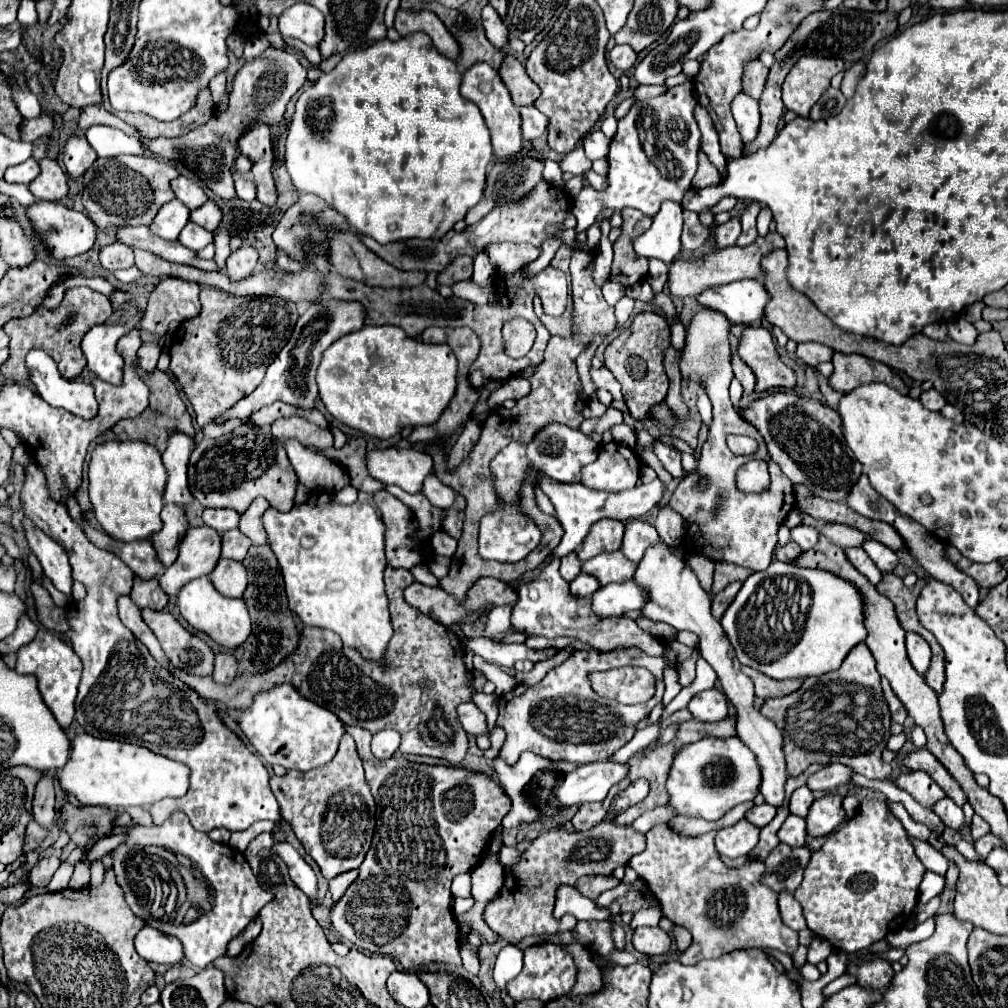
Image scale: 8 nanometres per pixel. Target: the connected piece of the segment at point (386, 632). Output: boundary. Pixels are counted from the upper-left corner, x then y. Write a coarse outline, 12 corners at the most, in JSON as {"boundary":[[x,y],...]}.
{"boundary":[[310,492],[262,516],[290,610],[368,660],[392,638],[384,522]]}

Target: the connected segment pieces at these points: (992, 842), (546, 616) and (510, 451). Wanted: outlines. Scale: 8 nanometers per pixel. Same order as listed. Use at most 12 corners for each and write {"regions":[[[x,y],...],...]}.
{"regions":[[[986,834],[976,840],[976,852],[986,858],[994,848],[1004,846],[998,836]],[[554,560],[518,586],[512,626],[526,636],[576,638],[596,652],[666,642],[632,618],[600,620]],[[566,424],[510,442],[490,462],[500,506],[480,520],[480,556],[518,562],[542,540],[520,510],[538,480],[580,482],[598,444]]]}

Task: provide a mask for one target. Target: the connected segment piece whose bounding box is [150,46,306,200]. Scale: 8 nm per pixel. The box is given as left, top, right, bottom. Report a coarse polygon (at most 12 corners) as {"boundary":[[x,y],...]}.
{"boundary":[[268,48],[236,74],[230,106],[150,150],[236,196],[236,142],[254,120],[280,124],[306,82],[288,50]]}

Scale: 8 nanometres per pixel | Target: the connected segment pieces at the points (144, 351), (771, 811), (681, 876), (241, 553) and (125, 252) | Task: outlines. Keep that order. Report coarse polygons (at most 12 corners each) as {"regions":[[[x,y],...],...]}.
{"regions":[[[142,344],[138,350],[140,368],[152,372],[156,368],[160,346]],[[768,804],[754,806],[746,812],[748,822],[764,828],[776,808]],[[660,824],[628,862],[690,930],[680,962],[792,954],[764,862],[728,868],[716,832]],[[240,530],[222,538],[222,558],[242,562],[252,542]],[[126,244],[102,248],[100,262],[106,270],[130,268],[132,248]]]}

